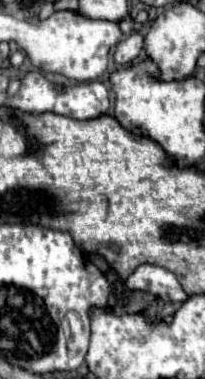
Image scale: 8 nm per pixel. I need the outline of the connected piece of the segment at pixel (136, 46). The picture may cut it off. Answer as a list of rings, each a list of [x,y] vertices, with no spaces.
[[[132,33],[130,37],[122,39],[114,51],[116,65],[128,65],[140,55],[142,49],[144,49],[144,37],[140,33]]]

